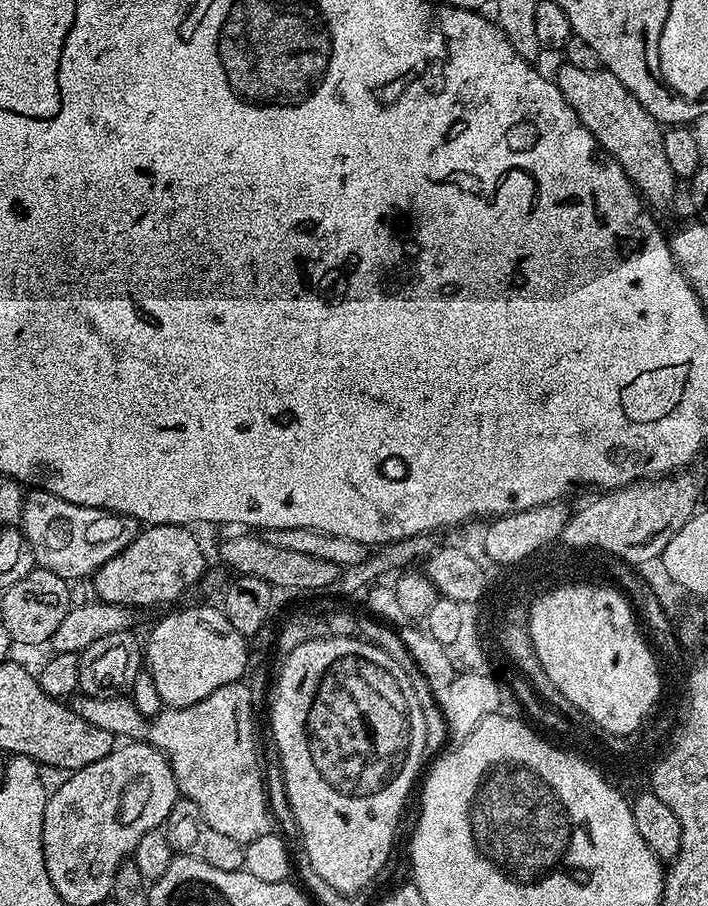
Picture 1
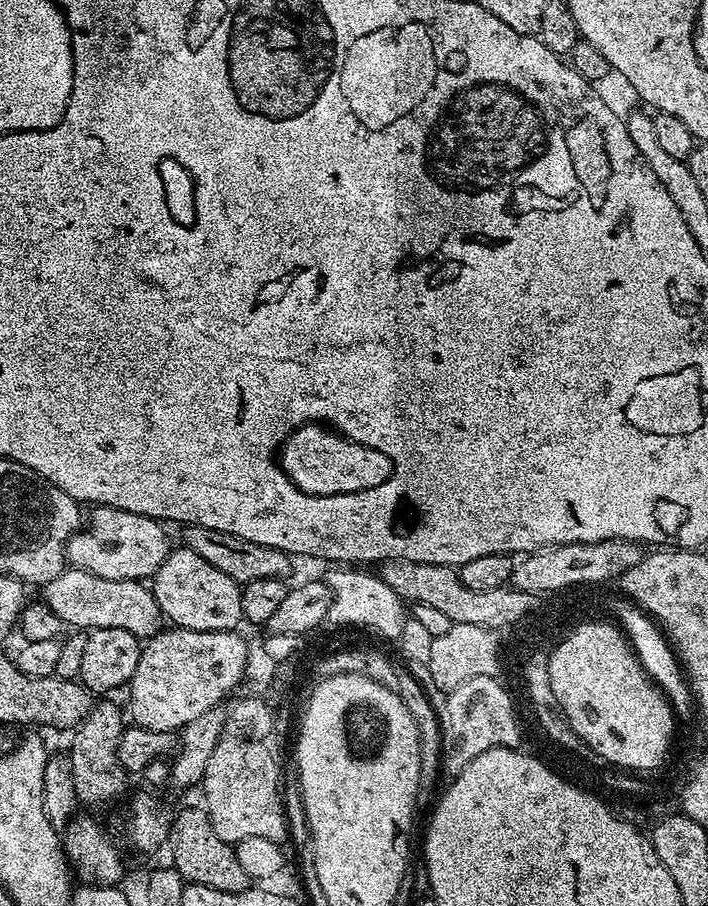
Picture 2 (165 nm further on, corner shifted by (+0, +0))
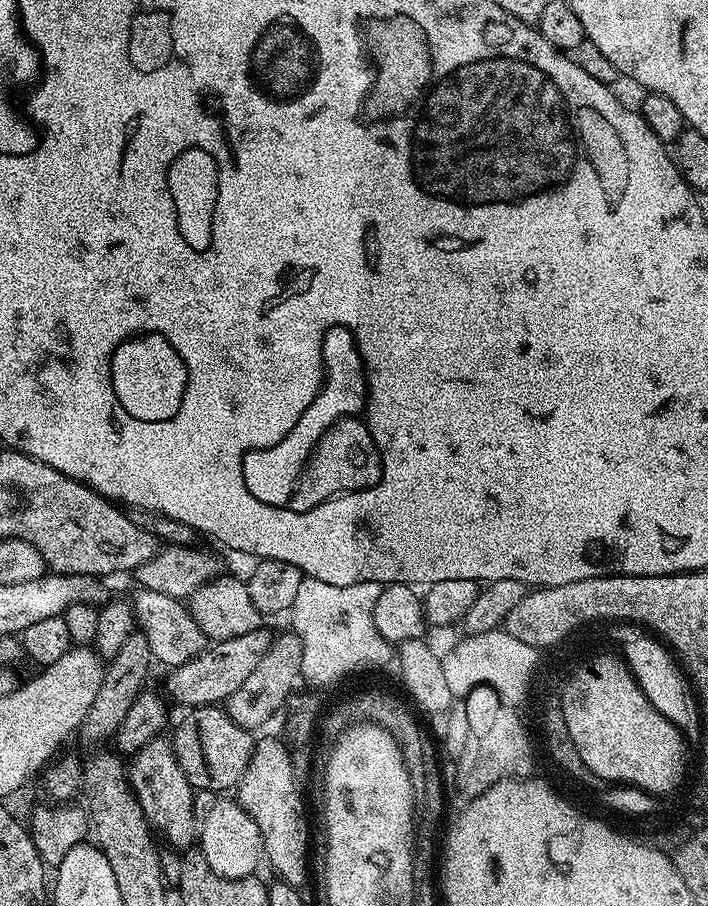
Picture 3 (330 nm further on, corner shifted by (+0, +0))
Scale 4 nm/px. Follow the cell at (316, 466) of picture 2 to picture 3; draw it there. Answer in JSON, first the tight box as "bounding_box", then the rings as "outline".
{"bounding_box":[287,417,383,513],"outline":[[[344,417],[333,423],[316,444],[304,471],[300,473],[287,507],[295,513],[305,513],[323,501],[331,500],[333,496],[372,488],[382,476],[383,460],[380,449],[374,442],[367,423],[359,417]]]}

